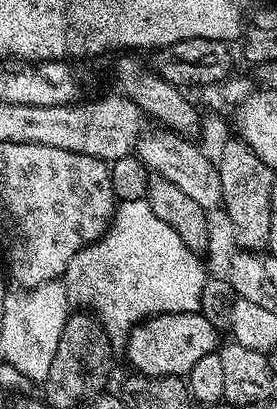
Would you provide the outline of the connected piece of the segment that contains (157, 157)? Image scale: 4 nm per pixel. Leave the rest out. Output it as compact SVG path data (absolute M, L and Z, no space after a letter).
M160 130L140 135L134 149L136 157L140 158L149 172L170 180L170 184L175 184L181 192L186 192L186 196L190 196L190 200L195 200L204 210L215 211L215 206L217 209L222 203L222 180L216 171L215 161L211 157L208 159L192 143L191 137Z

